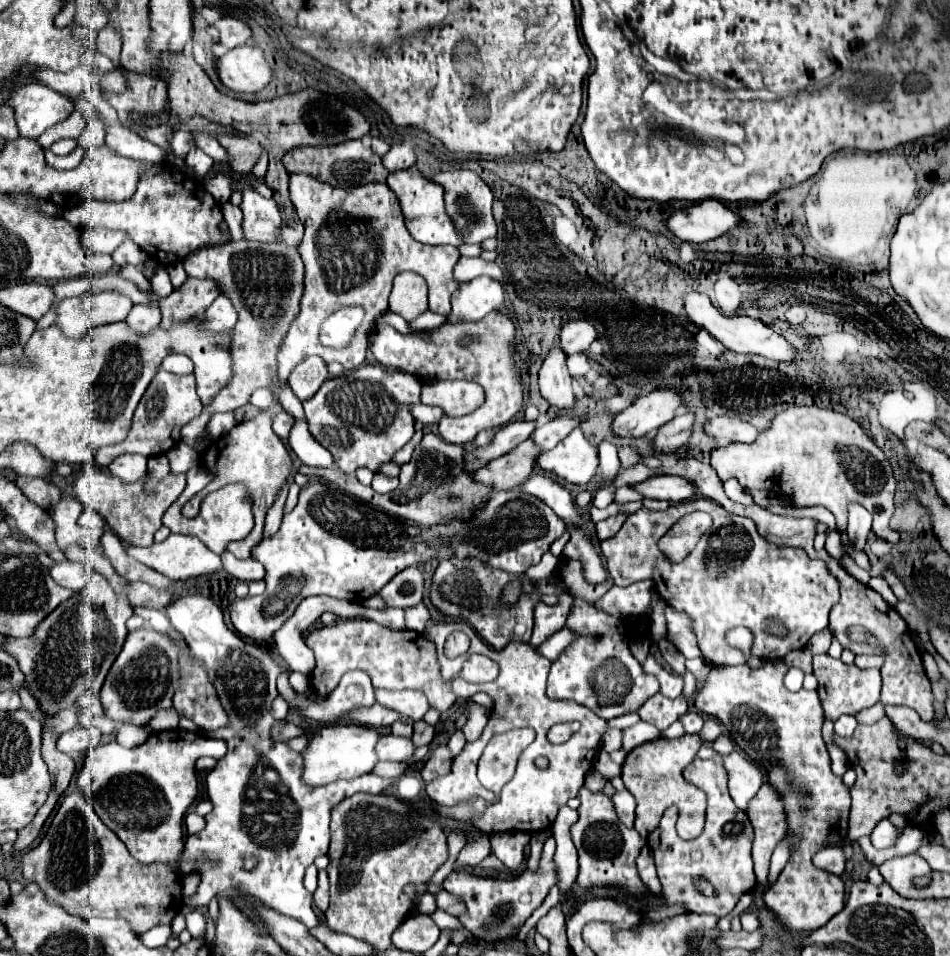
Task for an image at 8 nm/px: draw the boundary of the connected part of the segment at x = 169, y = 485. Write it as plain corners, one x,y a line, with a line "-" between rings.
85,467
77,479
73,481
73,493
75,497
83,503
85,509
93,509
97,511
107,525
117,533
117,537
123,543
131,543
131,545
139,545
139,547
147,547
153,543
153,535
155,531
161,527
161,517
167,511
167,507
181,495
181,491
185,489
185,475
169,475
167,479
163,479
157,489
155,495
145,495
145,491
141,491
143,481
147,477
143,477
139,483
133,485
123,485
119,483
119,479
115,479
111,473
107,471
97,471
93,467

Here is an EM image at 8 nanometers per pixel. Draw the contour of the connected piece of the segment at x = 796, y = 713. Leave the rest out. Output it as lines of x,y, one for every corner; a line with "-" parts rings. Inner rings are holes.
767,661
759,669
751,669
749,665
713,669
707,679
707,685
695,695
695,707
701,713
717,717
725,727
729,727
731,735
739,737
739,747
749,755
749,759
753,759
765,771
767,783
781,795
783,811
787,815
787,835
797,837
797,841
791,845
789,863
783,867
777,883
767,891
763,901
767,911
771,911
783,927
787,927
793,933
811,933
823,927
833,915
837,915
843,909
845,883
841,881
841,877
815,867
813,857
817,851
831,847
843,839
841,827
837,825
843,819
845,823
843,827
847,827
851,795
849,795
849,787
843,785
841,777
837,777
831,771
831,759
821,737
823,707
819,695
815,691
811,693
805,689
791,693
783,685
785,673
787,673
787,665
783,661

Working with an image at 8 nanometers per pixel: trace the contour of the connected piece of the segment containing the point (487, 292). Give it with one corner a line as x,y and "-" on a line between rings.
475,277
469,283
457,287
451,297
449,321
479,321
493,309
501,309
505,299
503,285
491,277

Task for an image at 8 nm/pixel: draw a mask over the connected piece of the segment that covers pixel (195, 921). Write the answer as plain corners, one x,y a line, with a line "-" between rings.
191,911
185,915
185,921
187,921
187,929
193,937
203,937
205,935
205,919
199,911

